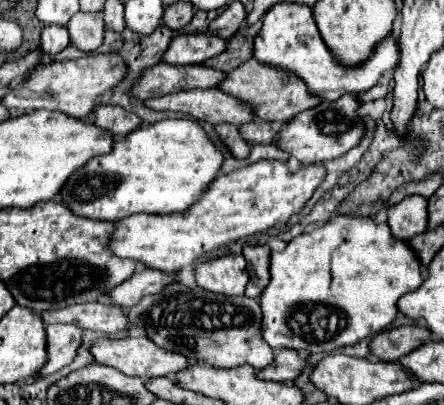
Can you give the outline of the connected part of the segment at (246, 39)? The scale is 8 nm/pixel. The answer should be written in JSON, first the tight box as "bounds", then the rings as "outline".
{"bounds":[204,23,260,73],"outline":[[[256,23],[254,27],[248,27],[246,33],[238,31],[234,37],[228,39],[228,47],[222,55],[216,55],[204,63],[214,69],[220,69],[224,73],[230,73],[240,63],[246,63],[254,55],[252,53],[254,51],[254,35],[258,33],[258,29],[260,29],[260,23]]]}

